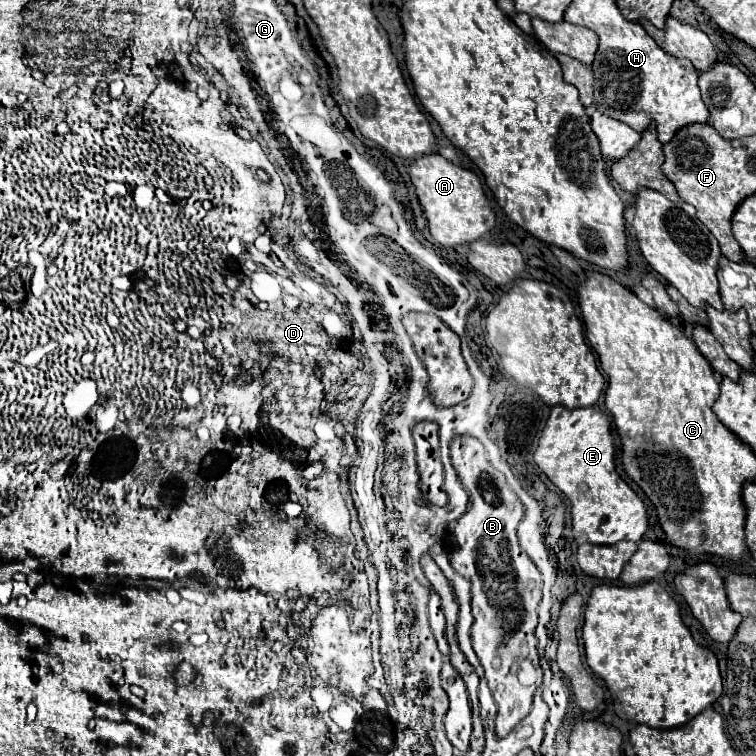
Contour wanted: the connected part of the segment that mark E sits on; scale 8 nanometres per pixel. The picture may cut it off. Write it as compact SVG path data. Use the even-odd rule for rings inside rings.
M561 405L551 409L547 425L539 437L539 445L535 451L537 467L549 477L549 481L569 499L571 503L571 519L573 519L573 537L581 543L591 545L615 545L623 539L641 541L647 529L647 511L637 493L627 485L615 471L615 444L609 431L609 417L597 407L581 407L581 409L565 409Z

